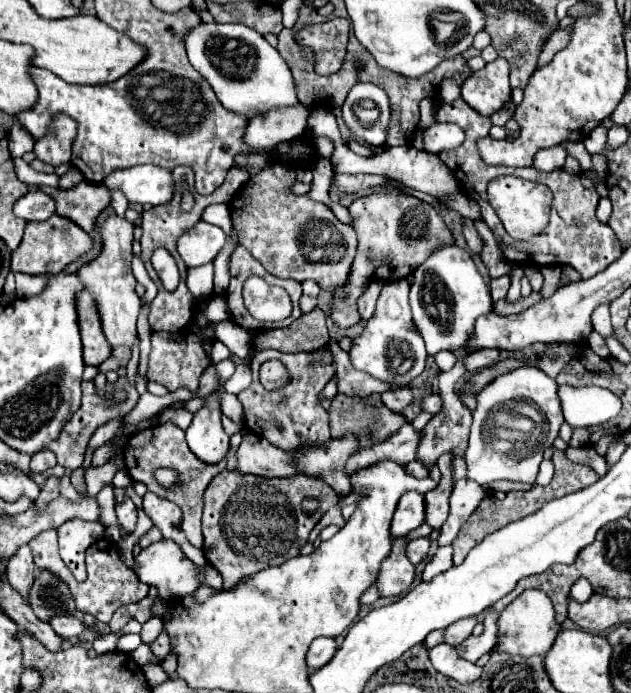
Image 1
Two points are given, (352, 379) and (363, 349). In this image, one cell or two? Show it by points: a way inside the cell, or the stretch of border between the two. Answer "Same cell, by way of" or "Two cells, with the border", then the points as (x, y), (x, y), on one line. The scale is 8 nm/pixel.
Two cells, with the border (349, 354), (351, 364), (357, 370), (375, 376), (379, 380), (396, 383), (399, 386)

